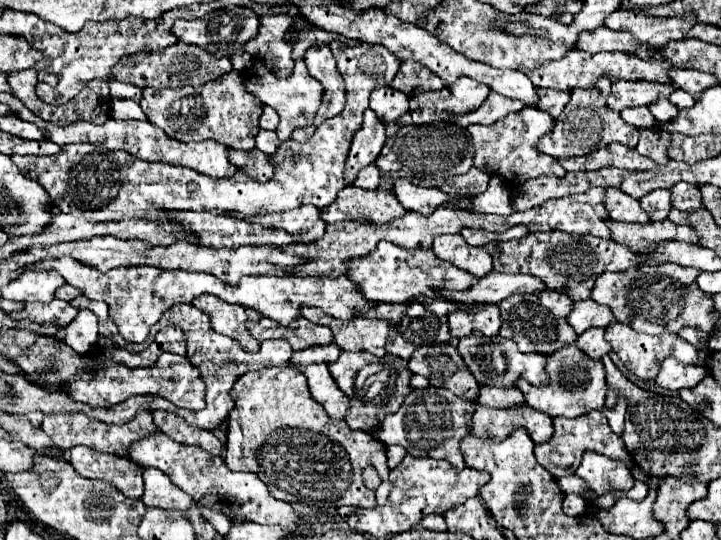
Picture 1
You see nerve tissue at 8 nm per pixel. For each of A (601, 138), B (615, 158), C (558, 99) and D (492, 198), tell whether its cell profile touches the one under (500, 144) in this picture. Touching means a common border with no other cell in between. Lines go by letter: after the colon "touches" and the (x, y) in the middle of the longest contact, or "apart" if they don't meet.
A: touches (542, 137)
B: touches (561, 164)
C: touches (544, 111)
D: touches (502, 179)

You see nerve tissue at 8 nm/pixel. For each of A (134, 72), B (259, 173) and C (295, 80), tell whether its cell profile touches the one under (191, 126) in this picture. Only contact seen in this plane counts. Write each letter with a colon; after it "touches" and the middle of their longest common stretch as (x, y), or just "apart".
A: touches (187, 85)
B: touches (241, 149)
C: touches (249, 92)

